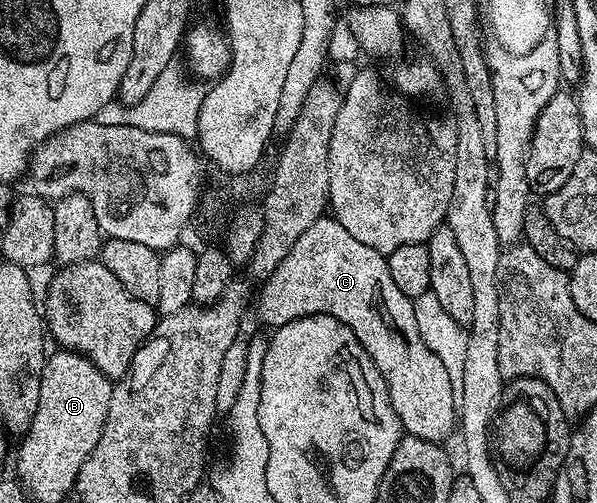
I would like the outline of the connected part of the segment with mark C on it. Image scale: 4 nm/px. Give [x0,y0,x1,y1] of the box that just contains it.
[256,217,456,444]

